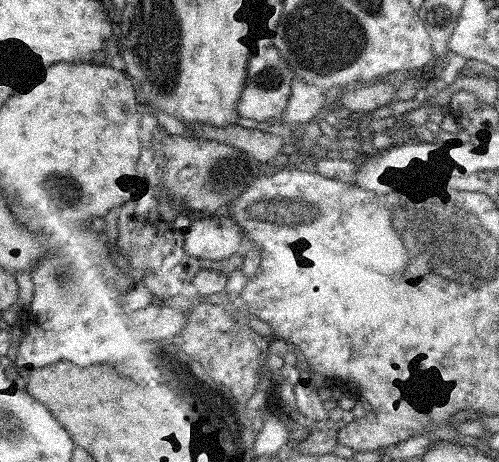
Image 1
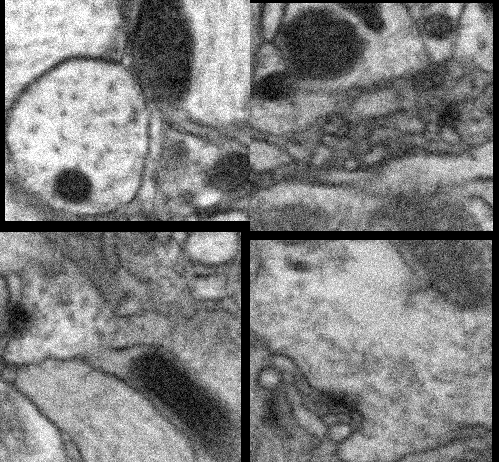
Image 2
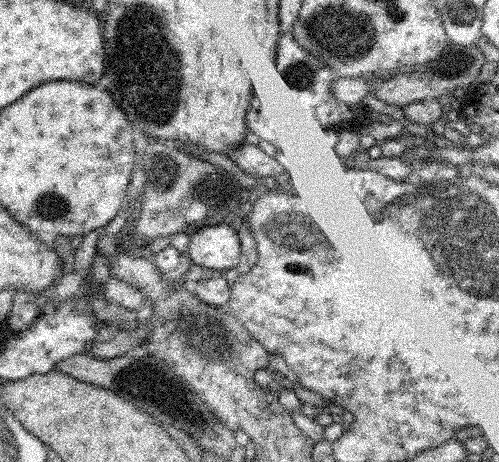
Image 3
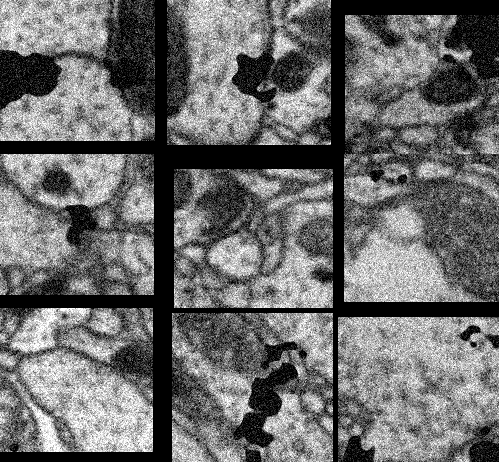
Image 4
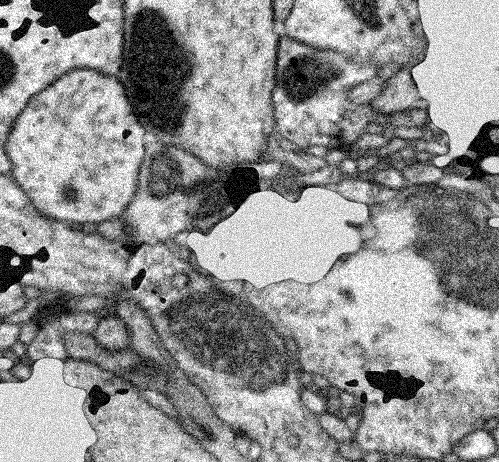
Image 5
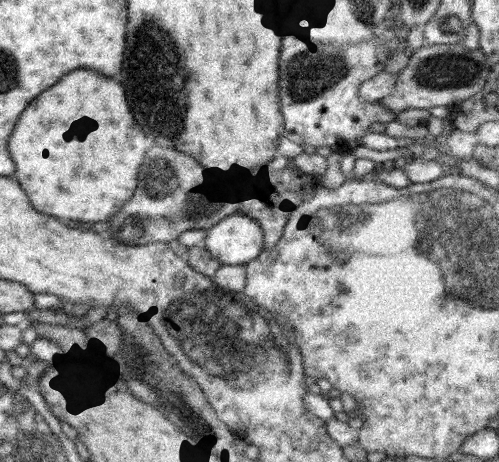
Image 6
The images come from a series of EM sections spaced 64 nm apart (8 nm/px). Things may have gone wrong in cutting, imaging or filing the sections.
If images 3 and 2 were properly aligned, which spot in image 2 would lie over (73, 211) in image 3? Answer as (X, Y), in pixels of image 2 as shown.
(94, 191)

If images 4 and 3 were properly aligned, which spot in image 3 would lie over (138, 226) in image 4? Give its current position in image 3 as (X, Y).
(140, 245)

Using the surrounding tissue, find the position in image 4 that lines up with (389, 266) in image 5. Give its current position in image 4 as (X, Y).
(399, 260)

